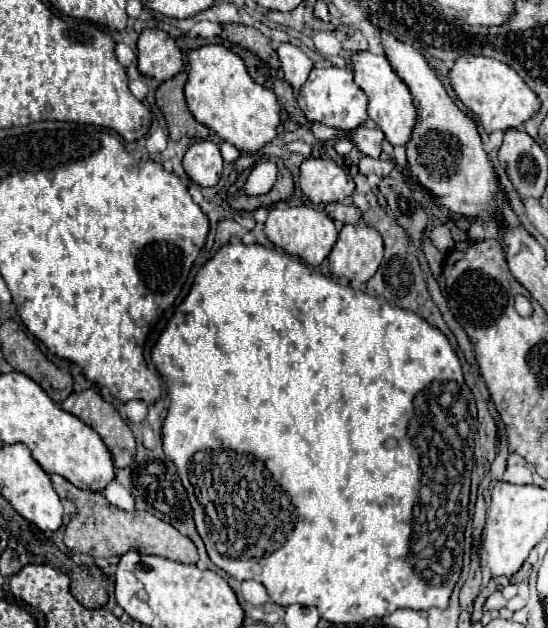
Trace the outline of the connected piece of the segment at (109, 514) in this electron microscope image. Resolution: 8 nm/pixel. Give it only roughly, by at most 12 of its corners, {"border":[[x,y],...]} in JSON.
{"border":[[51,474],[77,506],[65,546],[95,558],[129,550],[181,564],[195,544],[149,512]]}

